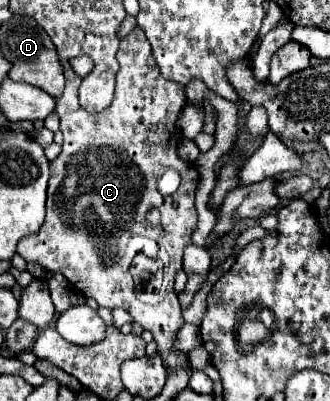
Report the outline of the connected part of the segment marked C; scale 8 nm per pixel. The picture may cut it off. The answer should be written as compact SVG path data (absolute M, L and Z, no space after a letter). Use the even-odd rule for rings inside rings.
M135 26L123 40L121 40L121 46L119 46L119 52L117 52L117 60L119 60L119 72L117 72L117 84L115 84L115 98L113 102L99 114L89 114L85 108L81 108L79 100L77 100L77 90L79 90L79 84L81 84L81 76L75 74L71 68L65 70L65 92L61 98L57 98L57 116L61 120L61 132L65 136L65 142L63 142L63 150L61 154L51 162L51 178L49 178L49 190L47 190L47 216L45 216L45 224L41 226L41 230L33 236L27 236L27 240L23 238L17 246L17 254L25 260L25 262L37 262L41 264L43 268L47 268L49 272L59 272L63 274L71 286L75 286L85 298L95 298L99 306L105 306L105 308L123 308L131 314L133 322L139 324L143 330L151 332L153 334L153 340L157 342L157 354L161 356L163 360L163 366L167 368L167 372L181 372L185 370L187 374L191 374L191 364L189 364L189 354L187 352L179 352L175 350L175 340L177 340L177 332L181 330L181 326L185 324L183 316L181 316L181 306L179 302L165 302L165 300L157 300L157 288L159 288L159 280L163 278L173 278L177 270L181 270L181 264L183 264L183 250L187 246L191 246L191 234L197 226L197 210L195 210L195 192L197 192L197 186L199 186L199 172L193 164L187 164L183 160L179 160L177 156L177 126L175 126L175 120L179 118L181 110L183 110L183 104L187 102L185 98L185 88L181 84L175 84L171 80L165 80L159 70L157 70L157 64L151 56L151 46L147 44L147 38L143 36L143 32L139 30L139 26ZM165 168L175 168L179 174L181 174L181 184L177 188L175 194L171 196L163 196L159 190L157 190L157 180L161 176L161 172L165 172ZM149 208L159 208L161 210L161 226L153 228L145 222L145 214Z

